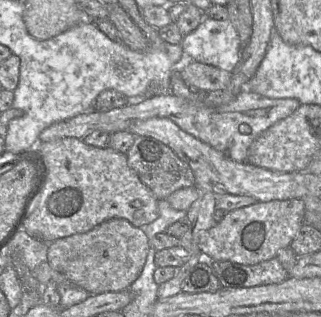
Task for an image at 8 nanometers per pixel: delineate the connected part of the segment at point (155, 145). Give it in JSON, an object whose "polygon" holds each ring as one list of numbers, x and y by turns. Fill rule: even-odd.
{"polygon":[[136,136,126,157,128,165,157,200,167,199,172,193,195,185,195,177,190,166,182,161,171,148,157,139]]}

